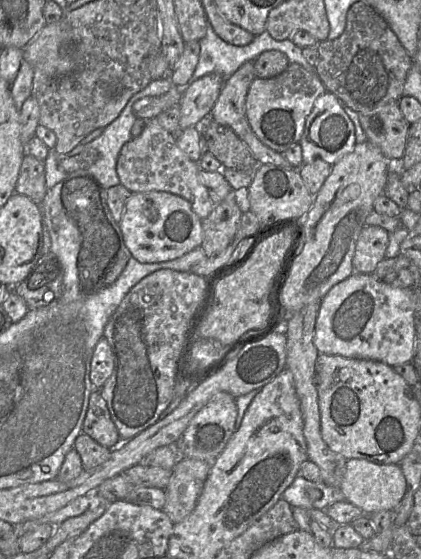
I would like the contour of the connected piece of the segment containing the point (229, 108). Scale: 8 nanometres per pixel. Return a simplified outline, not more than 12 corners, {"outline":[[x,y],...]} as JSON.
{"outline":[[246,62],[225,79],[209,118],[231,128],[258,164],[294,168],[264,145],[248,123],[245,101],[256,75]]}

